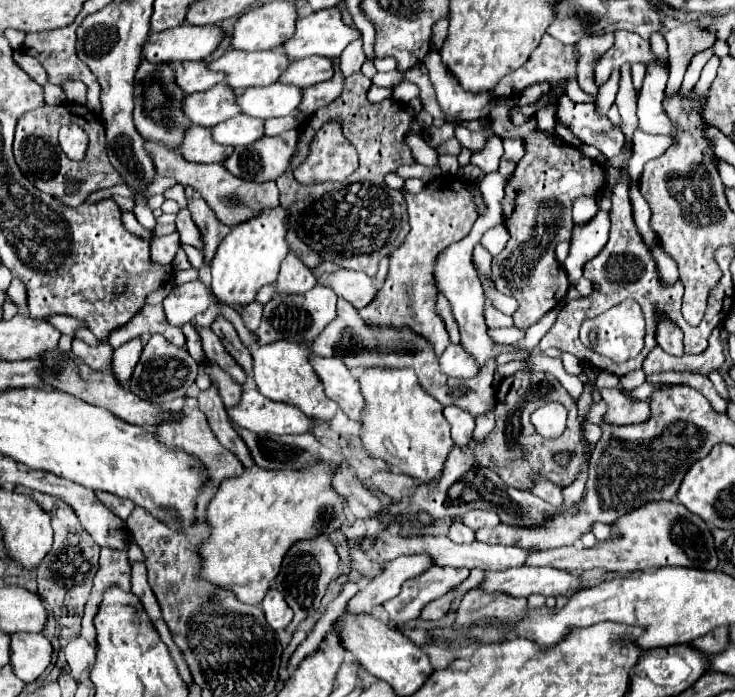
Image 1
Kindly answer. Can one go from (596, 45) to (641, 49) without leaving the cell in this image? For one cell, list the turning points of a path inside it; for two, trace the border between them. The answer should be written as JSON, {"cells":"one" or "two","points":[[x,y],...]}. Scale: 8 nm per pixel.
{"cells":"two","points":[[599,87],[595,84],[594,70],[597,66],[597,61],[600,61],[602,56],[614,46],[615,33]]}

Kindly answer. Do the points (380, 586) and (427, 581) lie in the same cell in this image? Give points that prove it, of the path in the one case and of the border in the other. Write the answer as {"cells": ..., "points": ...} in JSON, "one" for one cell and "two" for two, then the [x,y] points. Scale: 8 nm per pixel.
{"cells":"two","points":[[383,605],[386,603],[386,600],[391,600],[398,596],[402,584],[405,584],[406,580],[419,576],[422,572],[427,572],[433,565]]}

